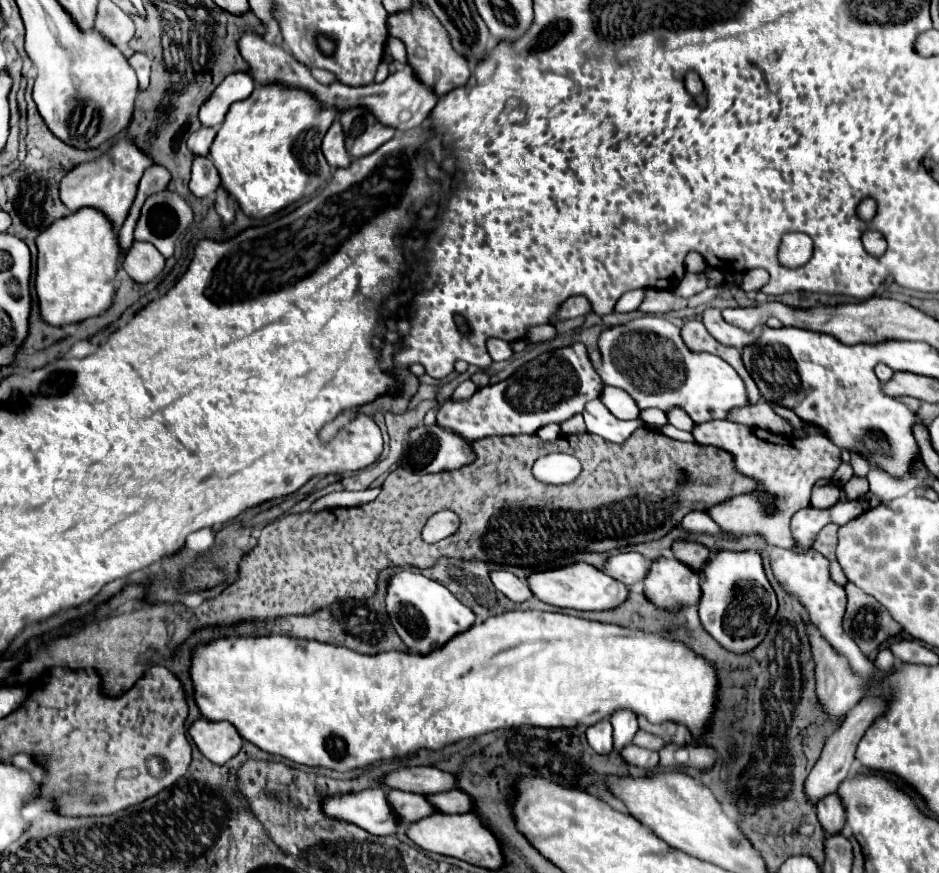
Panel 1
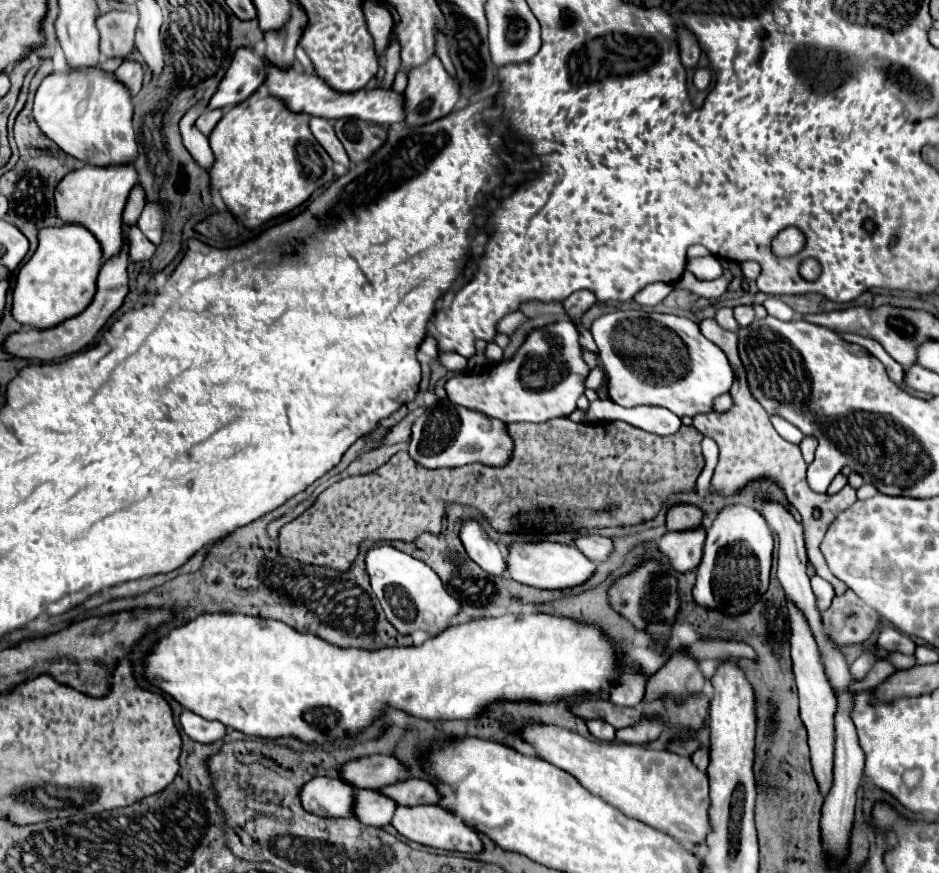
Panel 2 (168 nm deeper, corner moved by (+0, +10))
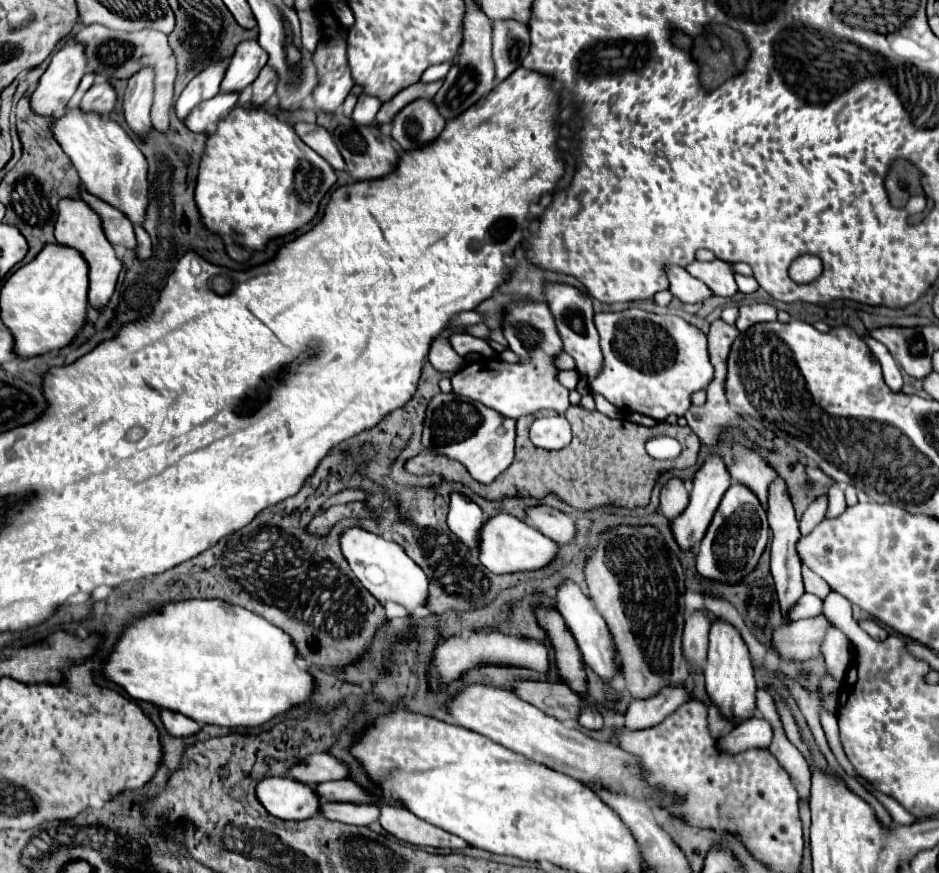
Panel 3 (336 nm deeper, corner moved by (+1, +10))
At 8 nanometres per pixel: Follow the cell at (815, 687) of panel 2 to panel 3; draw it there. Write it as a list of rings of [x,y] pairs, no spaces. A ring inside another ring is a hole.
[[[775,478],[775,482],[769,486],[769,510],[767,510],[767,514],[769,514],[771,532],[773,532],[771,574],[773,574],[773,580],[775,580],[783,620],[785,620],[785,624],[791,624],[791,620],[787,618],[787,612],[791,610],[791,606],[795,606],[795,602],[803,596],[805,590],[803,590],[803,580],[801,580],[801,562],[799,562],[799,558],[795,558],[795,542],[799,542],[799,538],[801,538],[799,522],[795,518],[793,504],[791,504],[789,494],[787,494],[787,486],[781,478]]]

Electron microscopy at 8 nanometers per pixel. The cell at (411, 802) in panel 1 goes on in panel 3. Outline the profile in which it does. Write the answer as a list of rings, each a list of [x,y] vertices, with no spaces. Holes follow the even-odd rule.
[[[323,802],[321,812],[329,820],[337,820],[353,826],[369,826],[379,820],[381,808],[375,804],[353,804],[353,802]]]

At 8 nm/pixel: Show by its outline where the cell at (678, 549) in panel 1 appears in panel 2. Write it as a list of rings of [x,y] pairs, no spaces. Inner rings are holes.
[[[674,504],[666,516],[666,528],[672,532],[690,530],[702,524],[704,512],[694,504]]]

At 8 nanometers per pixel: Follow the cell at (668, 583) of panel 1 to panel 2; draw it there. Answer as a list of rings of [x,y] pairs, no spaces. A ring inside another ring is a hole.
[[[698,526],[694,530],[684,532],[666,532],[660,538],[660,552],[670,558],[672,566],[678,572],[694,570],[700,564],[702,558],[702,546],[704,546],[706,530],[704,526]]]

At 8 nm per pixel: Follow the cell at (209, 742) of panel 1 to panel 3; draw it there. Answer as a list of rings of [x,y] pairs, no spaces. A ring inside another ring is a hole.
[[[161,710],[161,722],[171,736],[195,736],[201,730],[195,720],[173,710]]]

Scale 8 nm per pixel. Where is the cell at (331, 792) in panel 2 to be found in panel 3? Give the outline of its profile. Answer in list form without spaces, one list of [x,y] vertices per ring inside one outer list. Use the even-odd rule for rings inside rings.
[[[265,778],[257,786],[257,798],[269,814],[281,820],[307,820],[319,814],[319,794],[293,778]]]

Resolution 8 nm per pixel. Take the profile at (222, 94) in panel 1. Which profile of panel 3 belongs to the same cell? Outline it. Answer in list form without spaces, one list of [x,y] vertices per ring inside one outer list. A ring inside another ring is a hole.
[[[257,40],[241,42],[229,62],[225,78],[221,82],[221,92],[241,92],[255,82],[261,68],[267,64],[267,52]]]

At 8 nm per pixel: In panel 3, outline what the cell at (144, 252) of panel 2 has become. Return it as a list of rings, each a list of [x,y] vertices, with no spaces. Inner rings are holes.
[[[81,190],[81,196],[101,216],[107,240],[111,244],[121,244],[121,246],[125,246],[129,250],[135,250],[137,242],[135,242],[135,232],[133,232],[131,220],[127,216],[123,216],[121,210],[115,210],[111,204],[91,196],[87,190]]]

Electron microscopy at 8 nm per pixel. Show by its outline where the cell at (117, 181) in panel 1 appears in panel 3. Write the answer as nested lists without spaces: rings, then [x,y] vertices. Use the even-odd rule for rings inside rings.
[[[61,198],[59,200],[59,216],[55,222],[55,238],[63,246],[71,246],[83,254],[83,258],[89,264],[89,304],[95,310],[101,310],[117,284],[117,276],[121,272],[121,260],[115,254],[115,248],[111,242],[107,242],[107,236],[103,234],[103,224],[99,220],[99,214],[95,214],[89,204],[83,198]]]

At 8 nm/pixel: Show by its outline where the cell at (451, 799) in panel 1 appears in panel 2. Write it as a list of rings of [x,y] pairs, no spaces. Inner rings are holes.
[[[406,778],[402,782],[382,786],[378,792],[390,800],[396,800],[398,806],[438,804],[436,788],[428,780],[422,780],[422,778]]]

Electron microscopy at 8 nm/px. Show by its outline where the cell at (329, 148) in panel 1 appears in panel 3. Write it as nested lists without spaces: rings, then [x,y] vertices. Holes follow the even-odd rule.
[[[297,122],[295,130],[303,138],[303,142],[307,146],[311,146],[317,154],[321,154],[335,170],[343,170],[345,168],[343,156],[339,154],[331,134],[323,126],[319,126],[319,124],[307,124],[307,122]]]

